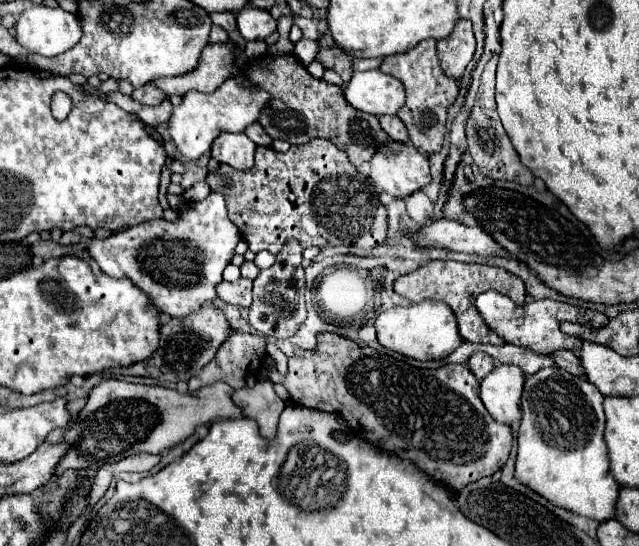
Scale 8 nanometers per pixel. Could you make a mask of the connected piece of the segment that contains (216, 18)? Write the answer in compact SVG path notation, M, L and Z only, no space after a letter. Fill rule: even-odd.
M224 11L224 13L210 13L210 19L214 25L220 25L224 31L234 33L236 31L236 17L232 11Z

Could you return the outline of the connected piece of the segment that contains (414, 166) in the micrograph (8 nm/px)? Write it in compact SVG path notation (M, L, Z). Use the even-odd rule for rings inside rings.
M388 139L370 159L370 181L380 187L382 191L394 195L394 197L406 197L412 195L414 191L420 191L424 185L430 183L430 167L428 167L428 157L420 153L412 143L400 143Z

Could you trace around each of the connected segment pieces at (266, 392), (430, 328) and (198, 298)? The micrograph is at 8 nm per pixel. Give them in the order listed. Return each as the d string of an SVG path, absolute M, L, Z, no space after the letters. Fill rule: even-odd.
M260 381L254 387L236 389L232 401L242 409L242 415L258 423L260 435L272 439L276 435L278 417L284 411L286 403L274 393L272 381Z
M426 299L420 303L412 303L408 307L392 307L380 313L376 319L376 331L382 347L420 361L444 359L462 343L452 309L436 299Z
M212 191L202 201L194 201L176 221L152 219L118 231L108 239L92 239L88 255L110 277L128 277L140 287L150 303L170 317L186 317L206 301L216 299L216 285L230 263L240 241L240 231L228 219L226 201L220 191Z

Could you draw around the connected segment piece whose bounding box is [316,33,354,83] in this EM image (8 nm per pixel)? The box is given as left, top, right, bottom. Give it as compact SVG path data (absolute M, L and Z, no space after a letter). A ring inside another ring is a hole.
M330 33L320 35L318 45L320 45L320 49L318 49L316 61L320 61L324 69L334 69L344 79L344 83L348 83L354 73L352 71L352 57L350 57L350 73L348 73L348 55L344 51L340 51L340 47L336 47L336 43L332 45Z

